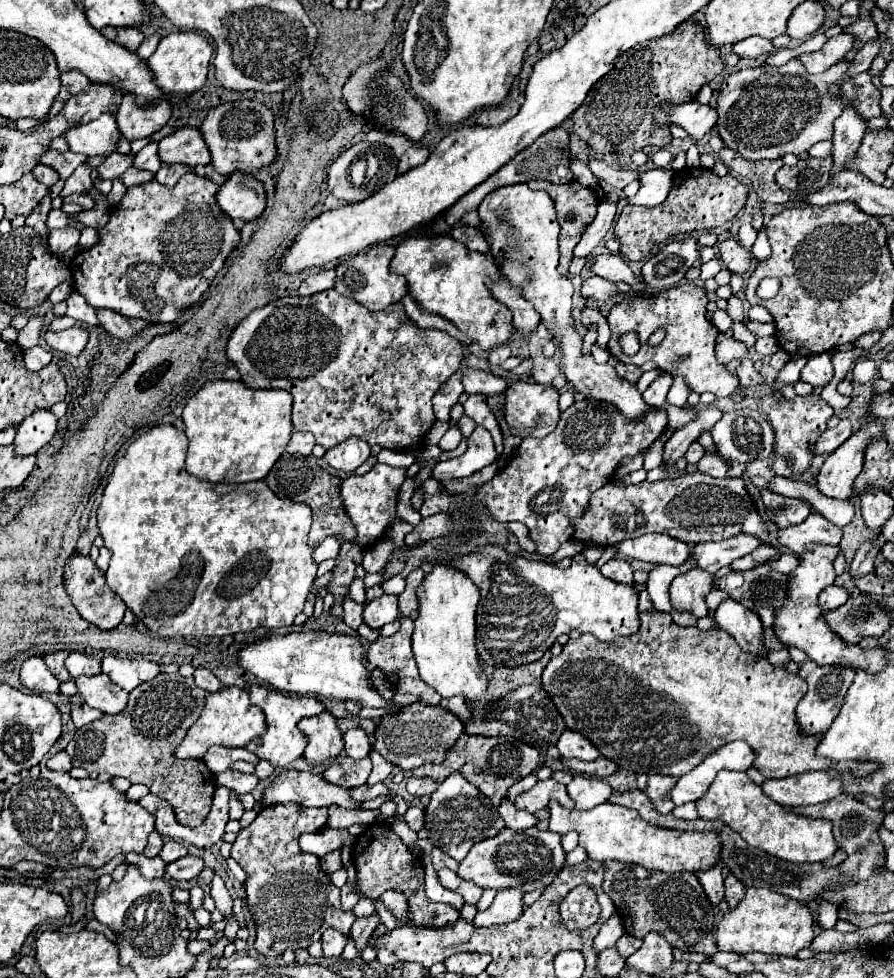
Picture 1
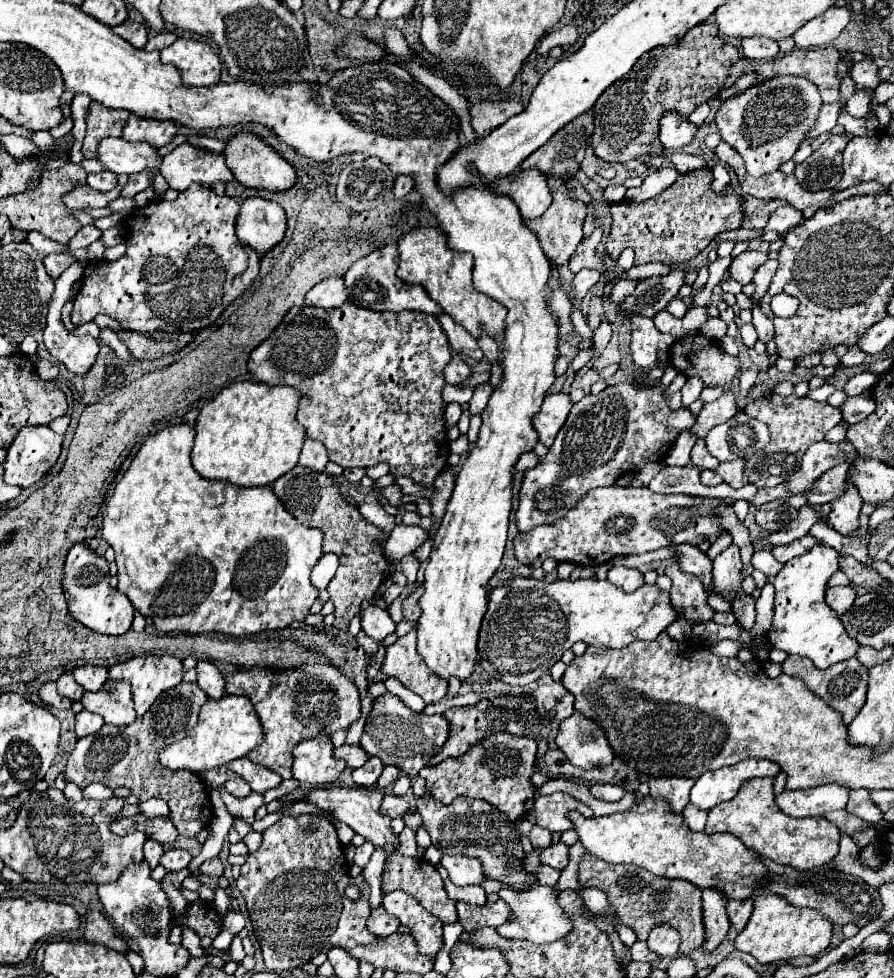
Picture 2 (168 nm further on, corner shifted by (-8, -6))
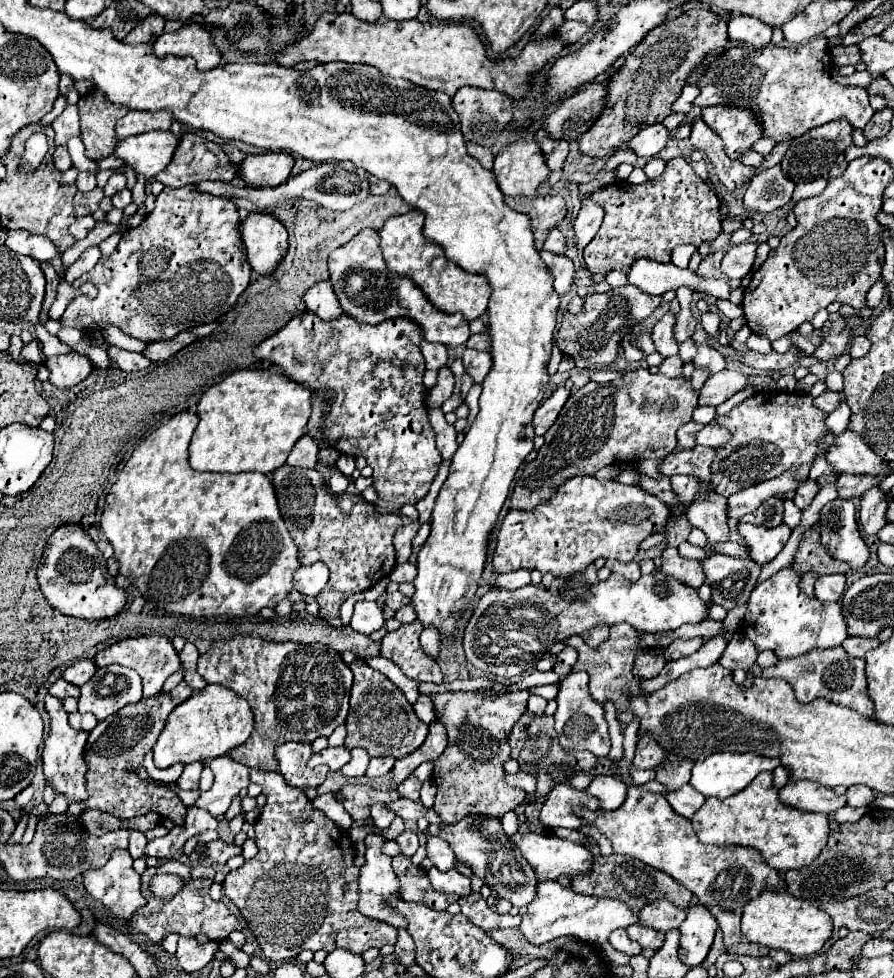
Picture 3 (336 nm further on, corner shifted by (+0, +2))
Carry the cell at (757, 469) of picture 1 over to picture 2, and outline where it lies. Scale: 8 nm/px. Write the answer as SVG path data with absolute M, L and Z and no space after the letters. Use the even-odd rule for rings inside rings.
M736 459L736 461L728 461L728 463L722 463L716 467L716 471L724 477L726 483L730 483L734 489L740 489L748 483L746 479L746 463Z

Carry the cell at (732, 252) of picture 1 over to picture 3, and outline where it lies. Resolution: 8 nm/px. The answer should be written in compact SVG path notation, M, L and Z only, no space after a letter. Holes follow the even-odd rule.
M746 241L742 245L736 245L724 255L720 269L730 281L738 281L750 273L752 263L754 263L754 255L756 255L754 241Z

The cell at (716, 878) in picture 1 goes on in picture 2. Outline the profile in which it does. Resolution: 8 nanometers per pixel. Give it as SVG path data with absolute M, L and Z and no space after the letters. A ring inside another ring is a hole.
M710 887L704 889L702 905L704 905L704 927L708 929L708 937L704 941L704 951L714 951L716 945L726 937L730 929L730 919L726 913L726 895L720 889Z

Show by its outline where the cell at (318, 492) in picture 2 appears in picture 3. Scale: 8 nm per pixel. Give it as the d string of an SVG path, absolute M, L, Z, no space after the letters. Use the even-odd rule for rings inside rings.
M282 465L272 473L272 483L278 497L278 507L290 537L298 545L300 563L312 565L322 561L330 569L328 587L324 587L316 601L320 605L320 615L330 625L342 625L338 619L340 605L354 593L366 591L378 581L390 577L396 565L396 553L392 537L402 525L402 519L396 513L380 513L372 503L354 495L336 495L324 483L324 477L316 469L296 469Z

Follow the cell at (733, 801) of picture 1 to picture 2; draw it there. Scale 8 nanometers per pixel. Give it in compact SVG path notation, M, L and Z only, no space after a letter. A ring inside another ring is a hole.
M748 779L742 783L734 799L718 803L708 811L706 833L732 833L748 849L762 857L770 857L780 865L792 865L794 869L808 871L822 867L838 853L840 829L824 817L796 819L778 809L772 793L772 779Z

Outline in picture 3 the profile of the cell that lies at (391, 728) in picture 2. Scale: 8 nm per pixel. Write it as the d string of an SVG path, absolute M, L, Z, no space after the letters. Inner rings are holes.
M356 659L350 663L354 673L352 697L350 697L350 711L346 719L346 749L362 747L368 751L370 757L386 757L392 755L396 759L414 753L428 735L428 725L422 723L410 703L404 699L404 693L394 687L394 683L382 675L380 671L368 667L366 659Z

